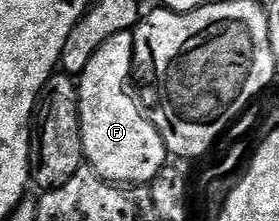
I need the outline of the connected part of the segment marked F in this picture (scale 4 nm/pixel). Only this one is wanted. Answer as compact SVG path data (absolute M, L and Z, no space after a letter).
M123 31L94 57L78 76L80 89L80 128L87 166L95 169L108 183L148 185L169 162L168 147L160 136L159 126L140 112L128 82L132 79L132 62L136 59L136 39L132 31Z

